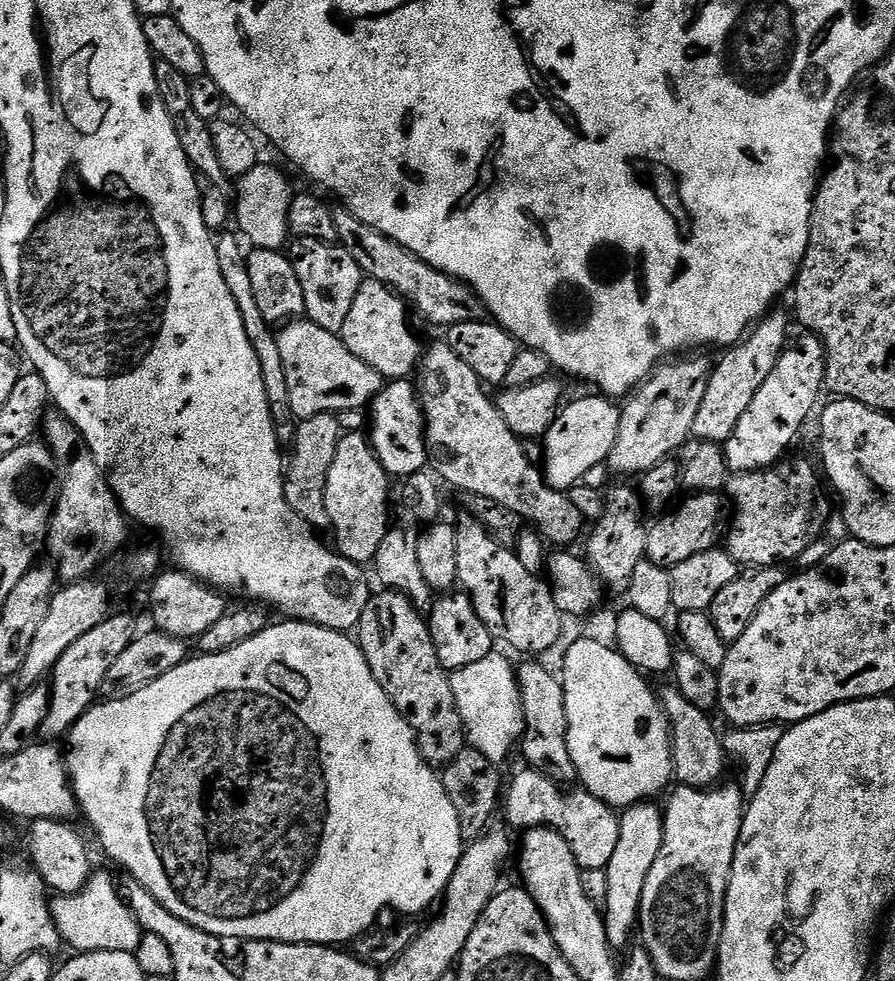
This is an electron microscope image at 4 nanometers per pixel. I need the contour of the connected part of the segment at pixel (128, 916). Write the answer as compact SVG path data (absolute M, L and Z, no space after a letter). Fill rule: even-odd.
M93 871L88 883L78 893L57 895L51 901L52 917L65 945L81 952L131 952L135 953L142 935L140 923L128 907L125 897L116 889L108 872Z

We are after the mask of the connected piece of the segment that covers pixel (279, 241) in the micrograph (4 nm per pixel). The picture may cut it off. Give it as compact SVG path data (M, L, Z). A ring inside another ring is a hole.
M261 162L254 166L254 170L250 170L250 174L239 177L235 184L234 224L236 222L235 227L239 235L252 248L281 251L290 240L288 219L290 218L290 202L294 195L292 184L284 177L283 170L267 162Z

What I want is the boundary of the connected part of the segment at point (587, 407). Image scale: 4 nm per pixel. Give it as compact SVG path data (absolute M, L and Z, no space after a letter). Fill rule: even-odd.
M603 394L584 396L573 404L565 403L556 414L556 418L544 433L542 471L544 479L552 488L569 490L579 485L587 472L603 465L611 454L619 432L621 409L609 397Z

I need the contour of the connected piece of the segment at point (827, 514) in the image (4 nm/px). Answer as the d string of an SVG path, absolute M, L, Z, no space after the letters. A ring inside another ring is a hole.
M790 460L774 468L729 475L726 496L730 501L730 523L726 529L726 550L737 565L788 566L820 535L825 535L834 509L828 501L829 489L822 479L821 469L815 464L816 469L808 460Z

